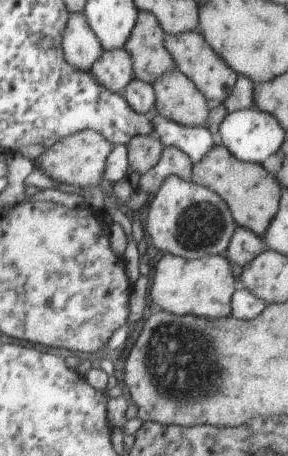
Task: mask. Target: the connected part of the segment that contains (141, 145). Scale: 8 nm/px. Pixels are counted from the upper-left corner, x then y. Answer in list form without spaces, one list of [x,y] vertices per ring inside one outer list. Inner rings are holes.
[[[154,134],[135,136],[126,146],[131,171],[140,175],[148,172],[160,162],[165,149],[161,138]]]

